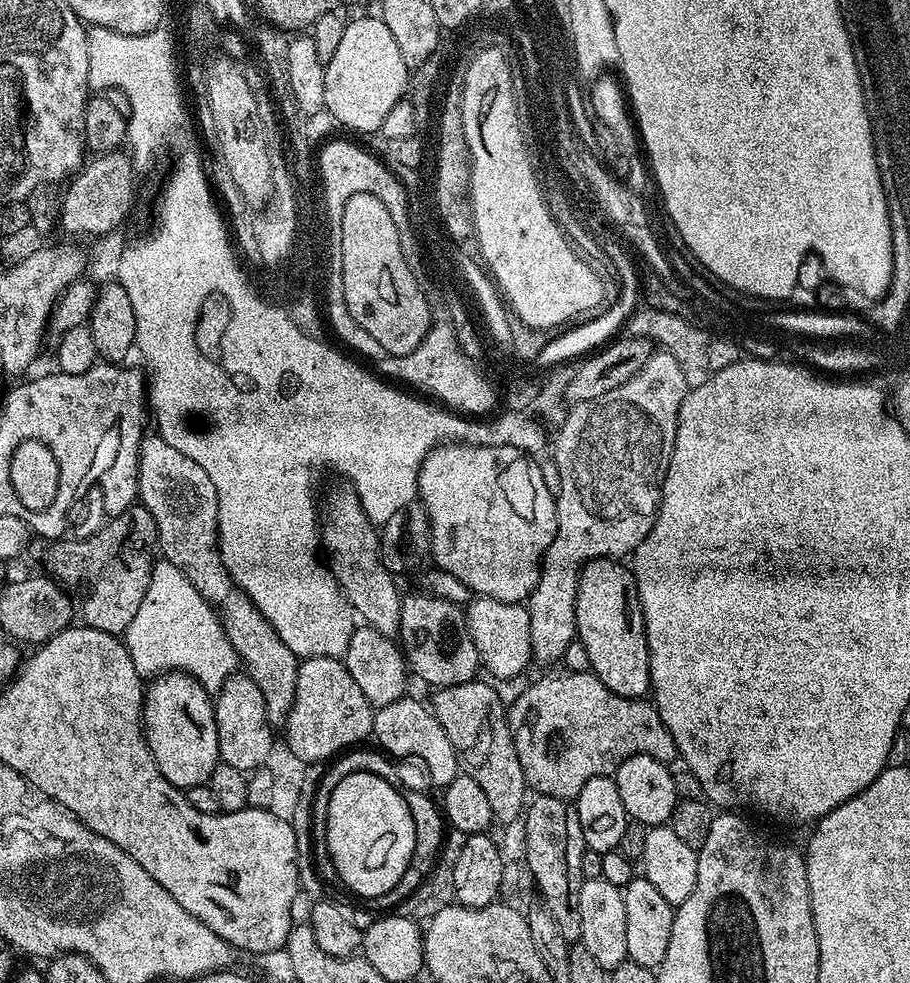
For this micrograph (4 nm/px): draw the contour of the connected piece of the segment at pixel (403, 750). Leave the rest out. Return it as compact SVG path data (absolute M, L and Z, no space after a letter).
M405 698L390 702L390 706L375 709L372 718L372 736L381 744L377 745L389 757L417 756L424 763L429 778L437 784L437 789L447 788L449 782L458 775L454 746L450 746L450 738L446 738L446 730L442 730L438 718L427 703L419 704L416 700Z

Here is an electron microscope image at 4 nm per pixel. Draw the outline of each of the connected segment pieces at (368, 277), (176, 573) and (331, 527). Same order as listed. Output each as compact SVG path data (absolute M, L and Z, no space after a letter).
M354 194L339 209L338 237L342 240L343 293L354 322L373 336L389 357L418 350L430 331L430 306L403 257L390 210L374 194Z
M167 558L161 561L153 563L146 598L142 598L138 614L122 633L124 644L141 678L155 678L161 672L185 672L215 694L238 670L234 646L226 638L216 609L194 590L179 565Z
M344 488L334 489L332 497L322 504L322 544L330 561L332 575L339 582L340 591L347 598L353 613L367 627L395 637L400 631L402 599L402 592L396 589L397 577L384 561L381 533L377 525L373 524L366 510L362 510L358 494Z

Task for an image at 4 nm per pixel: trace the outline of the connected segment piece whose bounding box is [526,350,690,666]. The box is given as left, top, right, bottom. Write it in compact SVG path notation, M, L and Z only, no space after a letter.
M663 350L653 351L648 361L629 381L622 383L617 389L610 390L608 394L600 398L594 398L593 401L576 404L571 409L566 418L566 422L559 425L556 436L556 453L554 459L558 466L560 475L560 490L555 493L556 501L556 533L550 542L550 546L544 555L544 562L540 565L540 577L534 586L531 596L526 601L526 607L530 614L530 646L532 647L532 660L535 663L548 664L544 666L556 666L563 661L566 654L566 646L577 639L576 634L576 615L574 606L576 605L576 577L580 575L581 568L591 560L603 560L605 558L624 558L624 555L635 553L636 548L650 534L650 530L656 521L656 513L660 510L660 495L664 492L664 479L670 466L670 458L674 450L674 438L676 437L676 423L680 407L685 398L688 397L690 386L686 382L686 374L682 374L682 366L678 366L674 354Z

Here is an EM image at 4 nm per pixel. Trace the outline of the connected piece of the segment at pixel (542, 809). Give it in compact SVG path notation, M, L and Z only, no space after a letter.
M537 795L536 801L527 805L522 816L524 824L524 860L527 871L536 879L539 899L558 924L562 938L579 941L582 934L582 914L578 914L578 890L584 884L582 854L585 850L582 826L575 807L556 796Z

